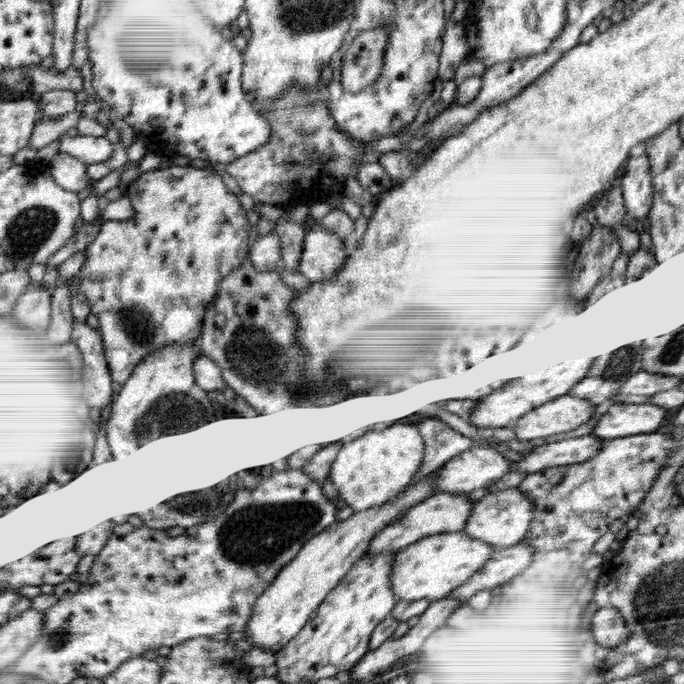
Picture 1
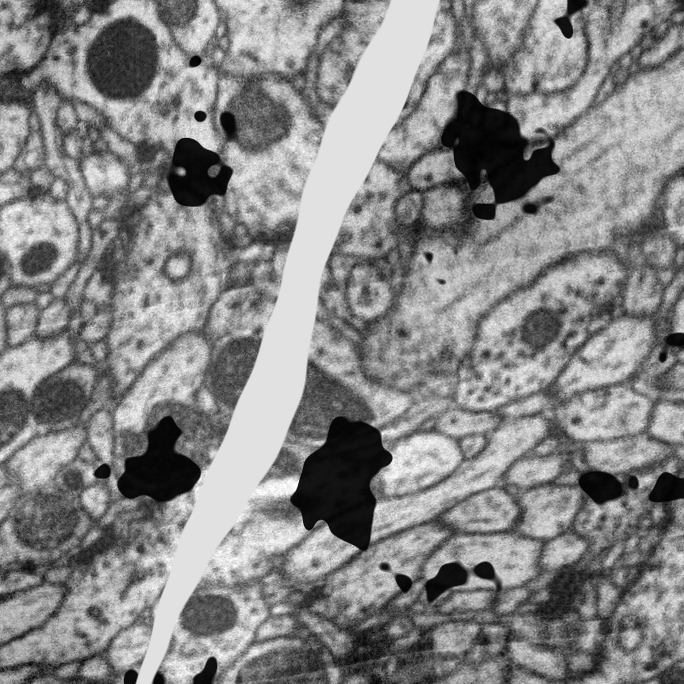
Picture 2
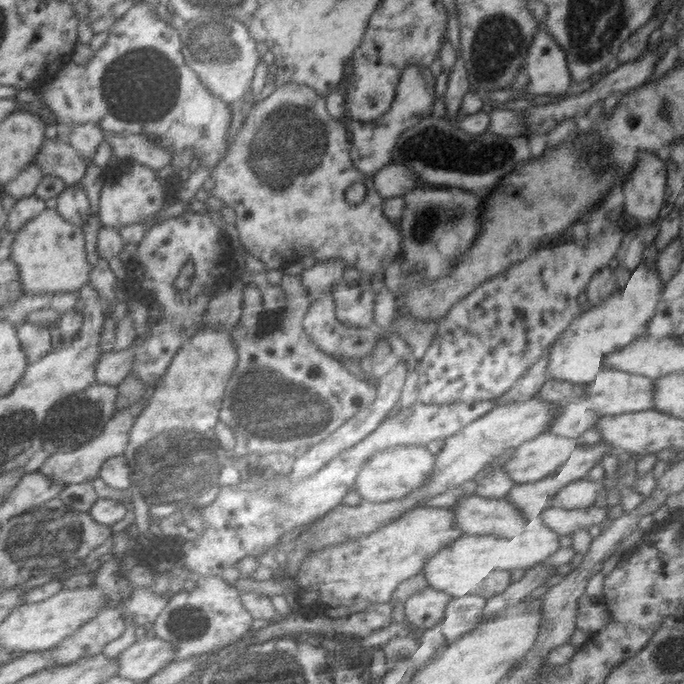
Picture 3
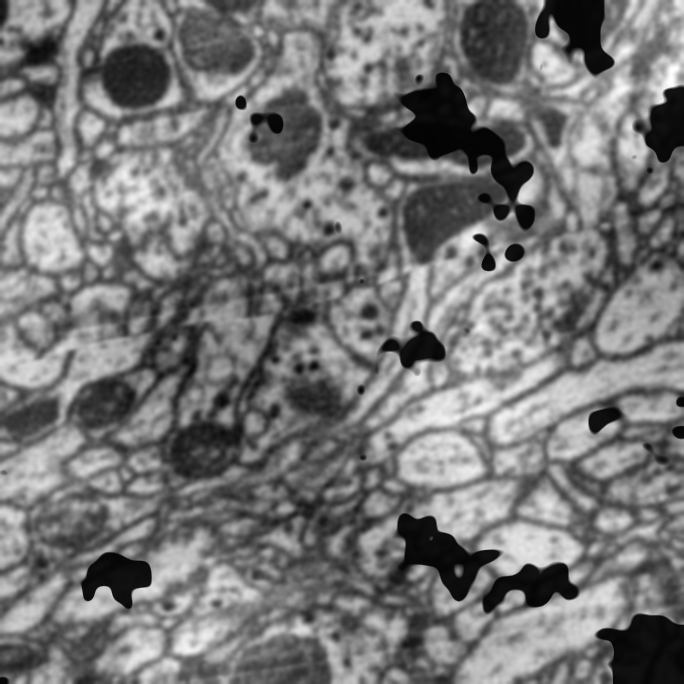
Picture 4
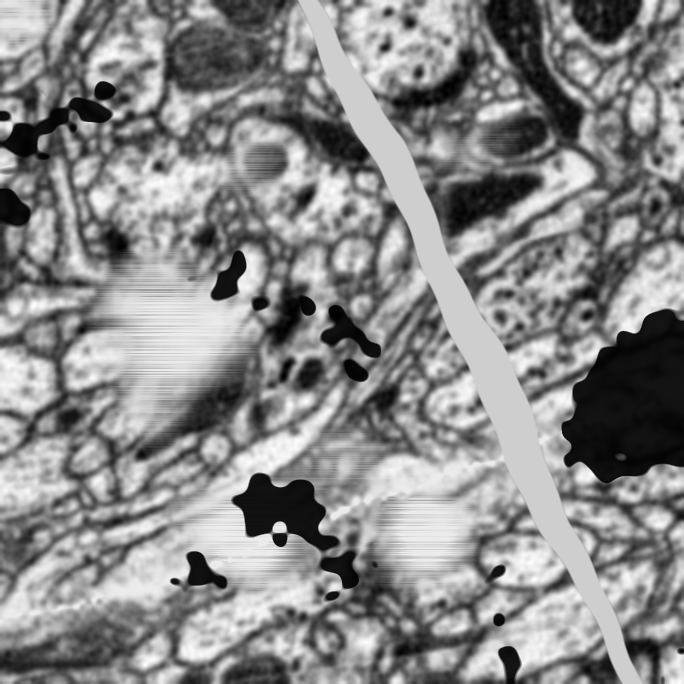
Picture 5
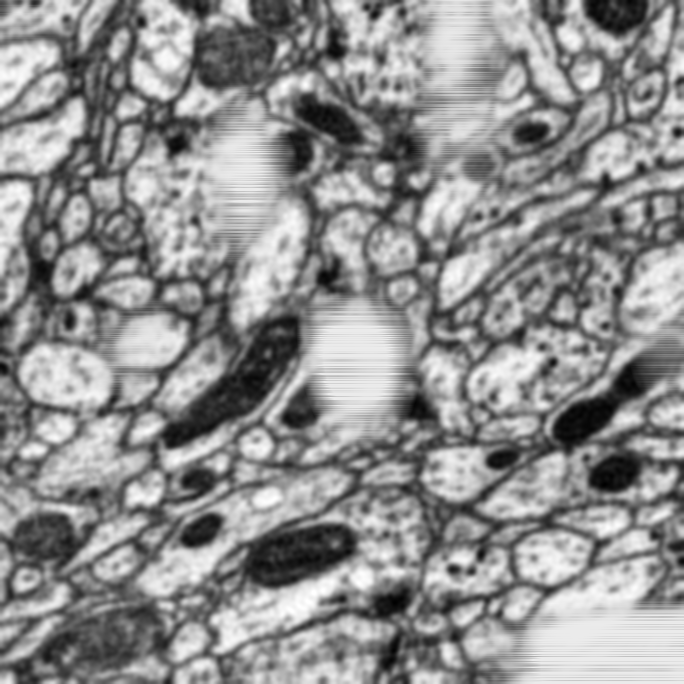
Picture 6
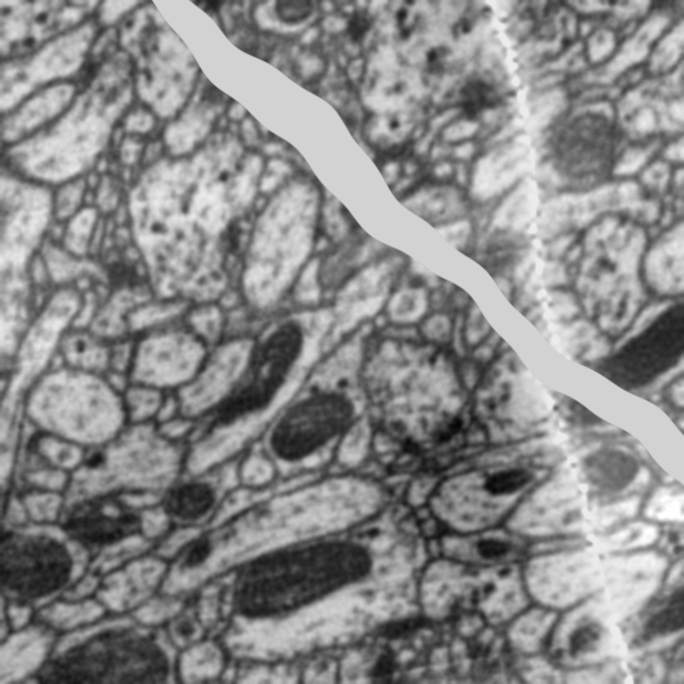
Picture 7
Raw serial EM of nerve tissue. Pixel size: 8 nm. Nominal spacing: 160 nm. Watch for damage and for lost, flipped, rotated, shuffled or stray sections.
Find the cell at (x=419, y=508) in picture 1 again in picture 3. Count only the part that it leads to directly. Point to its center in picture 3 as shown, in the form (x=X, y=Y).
(x=473, y=515)

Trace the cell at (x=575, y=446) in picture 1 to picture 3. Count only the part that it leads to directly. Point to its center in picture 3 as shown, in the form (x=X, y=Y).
(x=643, y=433)

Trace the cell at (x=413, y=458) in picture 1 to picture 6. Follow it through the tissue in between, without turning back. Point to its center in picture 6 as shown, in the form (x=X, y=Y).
(x=461, y=474)

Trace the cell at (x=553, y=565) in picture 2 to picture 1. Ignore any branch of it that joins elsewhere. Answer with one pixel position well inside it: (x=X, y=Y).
(x=506, y=564)

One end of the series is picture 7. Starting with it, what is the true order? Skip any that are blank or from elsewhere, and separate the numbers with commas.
7, 6, 5, 4, 3, 2, 1

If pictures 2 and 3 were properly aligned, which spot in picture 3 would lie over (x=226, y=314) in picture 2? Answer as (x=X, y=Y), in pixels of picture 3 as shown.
(x=233, y=335)

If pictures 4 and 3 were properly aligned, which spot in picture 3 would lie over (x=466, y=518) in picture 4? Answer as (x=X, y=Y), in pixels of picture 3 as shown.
(x=441, y=536)

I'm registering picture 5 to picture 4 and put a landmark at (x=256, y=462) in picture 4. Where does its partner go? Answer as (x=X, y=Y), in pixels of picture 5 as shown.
(x=210, y=479)

